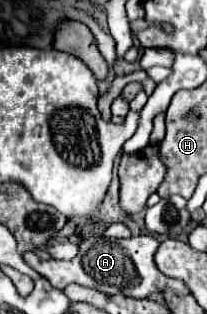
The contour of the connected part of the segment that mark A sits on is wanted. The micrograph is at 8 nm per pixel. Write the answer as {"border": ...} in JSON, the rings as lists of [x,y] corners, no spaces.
{"border":[[[104,236],[84,238],[78,246],[78,254],[72,260],[40,260],[34,252],[22,254],[24,262],[34,268],[38,274],[50,280],[50,284],[58,290],[64,290],[68,284],[82,284],[96,288],[104,294],[124,294],[132,298],[150,298],[172,290],[176,296],[190,294],[188,286],[182,280],[164,276],[156,264],[154,254],[158,248],[158,240],[154,236],[132,236],[126,240],[110,240]]]}

